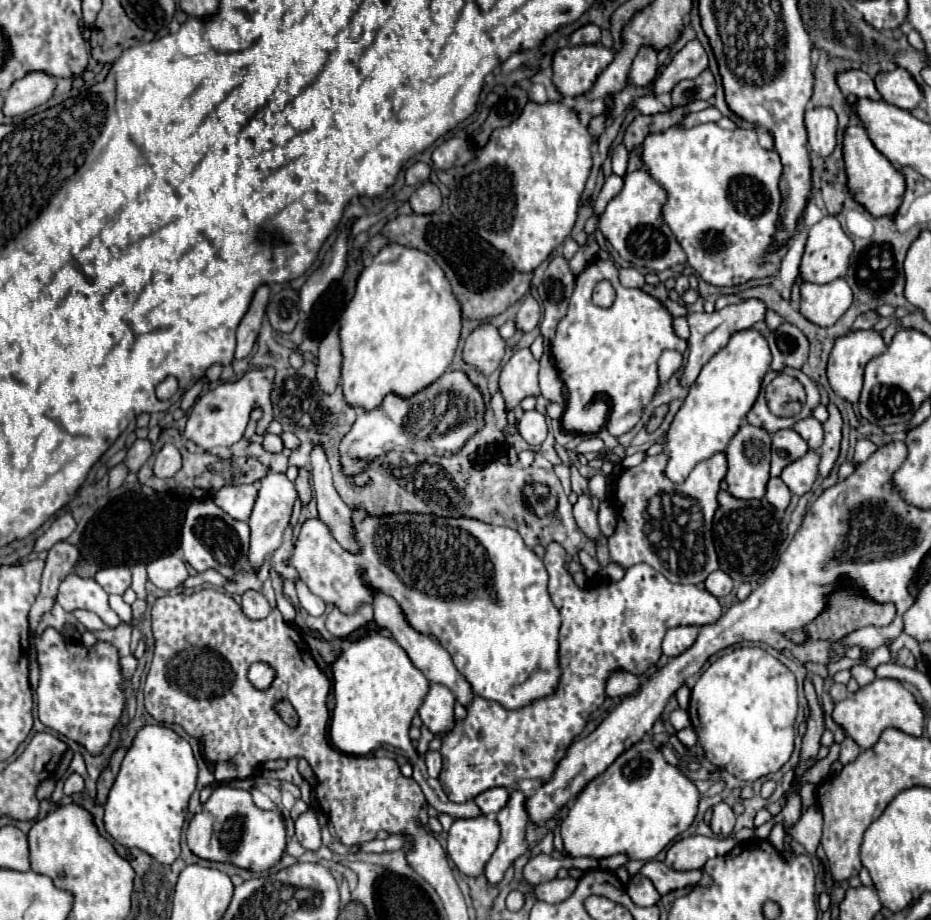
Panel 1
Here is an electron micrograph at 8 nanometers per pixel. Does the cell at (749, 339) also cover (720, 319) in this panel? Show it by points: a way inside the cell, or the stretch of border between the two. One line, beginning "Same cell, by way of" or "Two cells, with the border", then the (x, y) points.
Two cells, with the border (689, 388), (699, 377), (703, 366), (719, 350), (722, 350), (723, 346), (727, 345), (729, 338), (735, 332), (753, 327)

